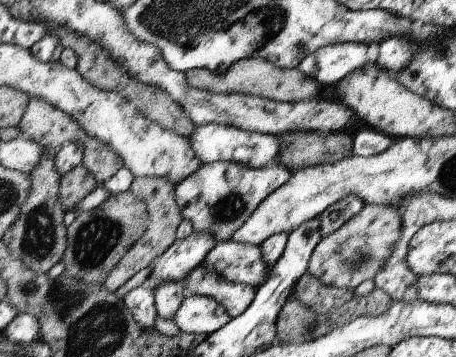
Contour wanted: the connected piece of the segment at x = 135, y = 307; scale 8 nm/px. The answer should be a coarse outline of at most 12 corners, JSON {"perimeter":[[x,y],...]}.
{"perimeter":[[136,287],[123,303],[145,332],[156,331],[153,291]]}

